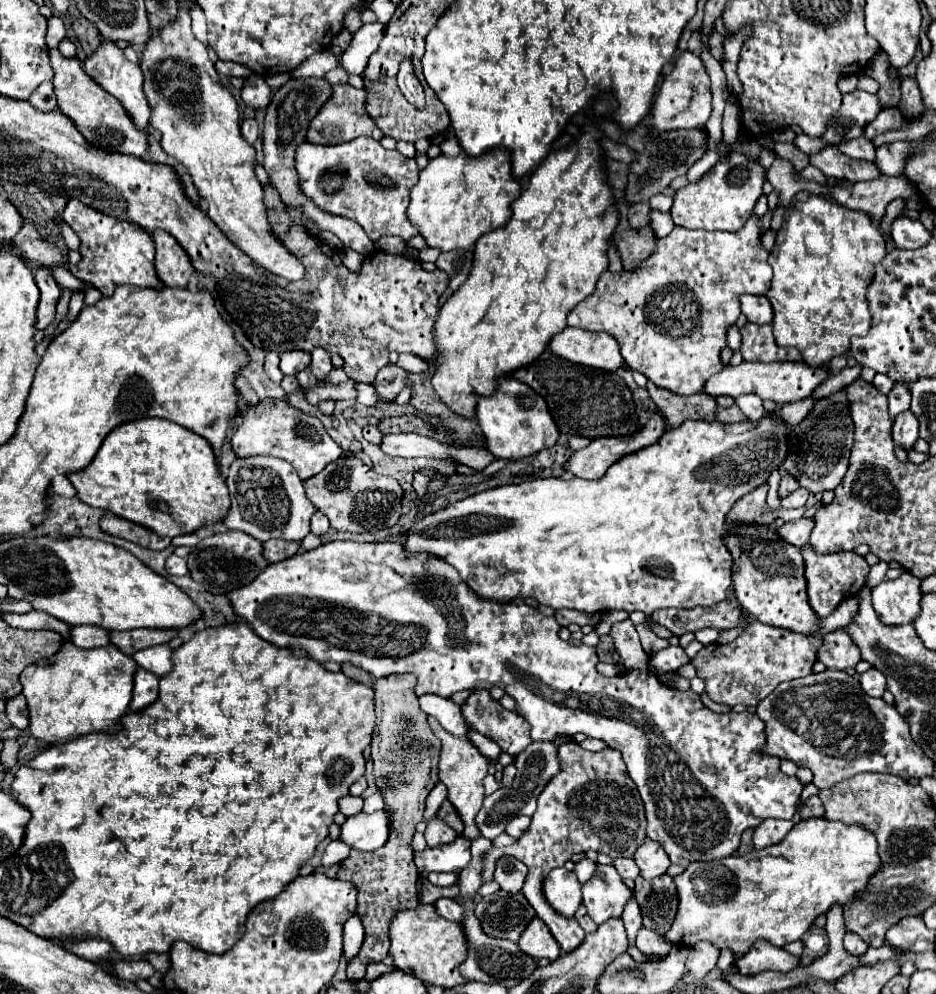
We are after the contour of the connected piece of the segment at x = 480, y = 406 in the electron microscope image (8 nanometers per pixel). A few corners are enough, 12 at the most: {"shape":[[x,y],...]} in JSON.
{"shape":[[505,378],[477,402],[497,460],[521,460],[559,440],[547,402]]}

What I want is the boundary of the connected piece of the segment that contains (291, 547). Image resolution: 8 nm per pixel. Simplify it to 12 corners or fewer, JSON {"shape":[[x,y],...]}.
{"shape":[[269,540],[263,558],[273,564],[299,552],[299,544]]}

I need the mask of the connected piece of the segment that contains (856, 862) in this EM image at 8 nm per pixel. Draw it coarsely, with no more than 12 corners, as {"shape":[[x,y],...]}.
{"shape":[[801,820],[675,876],[671,944],[801,940],[877,870],[863,826]]}

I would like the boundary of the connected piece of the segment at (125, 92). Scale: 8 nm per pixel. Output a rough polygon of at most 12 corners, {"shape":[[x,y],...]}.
{"shape":[[107,40],[83,68],[151,132],[143,70]]}

